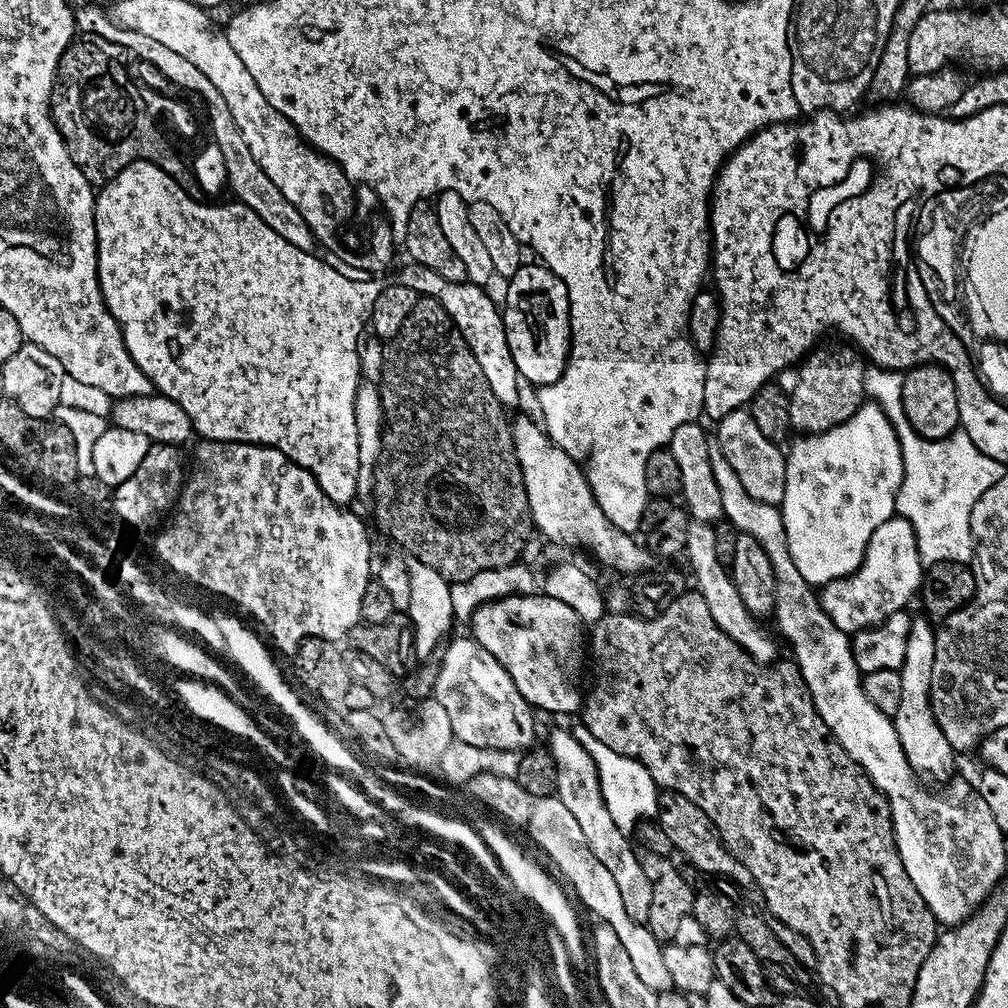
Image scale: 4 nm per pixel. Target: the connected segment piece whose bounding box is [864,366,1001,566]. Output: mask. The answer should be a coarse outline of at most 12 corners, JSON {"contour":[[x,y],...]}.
{"contour":[[864,369],[898,434],[896,511],[921,565],[968,564],[970,514],[1001,468],[954,431],[919,436],[899,371]]}

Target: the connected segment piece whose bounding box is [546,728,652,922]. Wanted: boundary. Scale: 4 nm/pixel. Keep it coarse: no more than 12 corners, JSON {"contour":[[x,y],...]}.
{"contour":[[569,729],[546,746],[554,795],[614,874],[630,918],[647,921],[650,882],[610,818],[594,758]]}

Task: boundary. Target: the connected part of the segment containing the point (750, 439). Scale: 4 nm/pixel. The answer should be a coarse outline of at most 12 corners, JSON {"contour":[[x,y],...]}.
{"contour":[[747,407],[726,414],[715,443],[743,489],[778,506],[786,456]]}

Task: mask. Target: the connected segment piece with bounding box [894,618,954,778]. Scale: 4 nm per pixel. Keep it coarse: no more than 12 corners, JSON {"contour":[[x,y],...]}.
{"contour":[[913,619],[894,721],[910,766],[947,777],[954,749],[932,713],[936,628]]}

